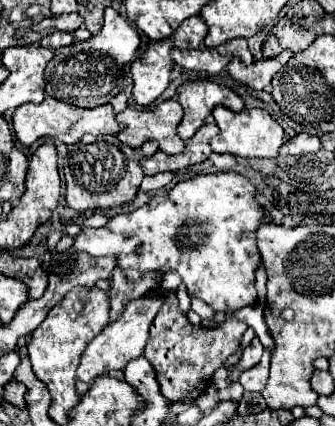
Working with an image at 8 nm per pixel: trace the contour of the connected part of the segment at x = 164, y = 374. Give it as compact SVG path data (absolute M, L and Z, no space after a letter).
M171 292L169 304L165 304L165 308L161 308L161 312L155 316L155 320L151 324L149 344L145 346L145 352L143 352L143 356L155 368L155 374L157 374L157 380L161 386L161 394L173 402L179 402L179 400L193 402L195 398L199 398L201 392L207 388L207 382L213 376L213 372L217 368L221 368L231 354L237 352L245 330L247 330L247 326L237 322L231 316L231 312L227 312L227 320L223 326L215 326L215 328L193 326L187 320L187 316L183 316L179 312L175 292Z

